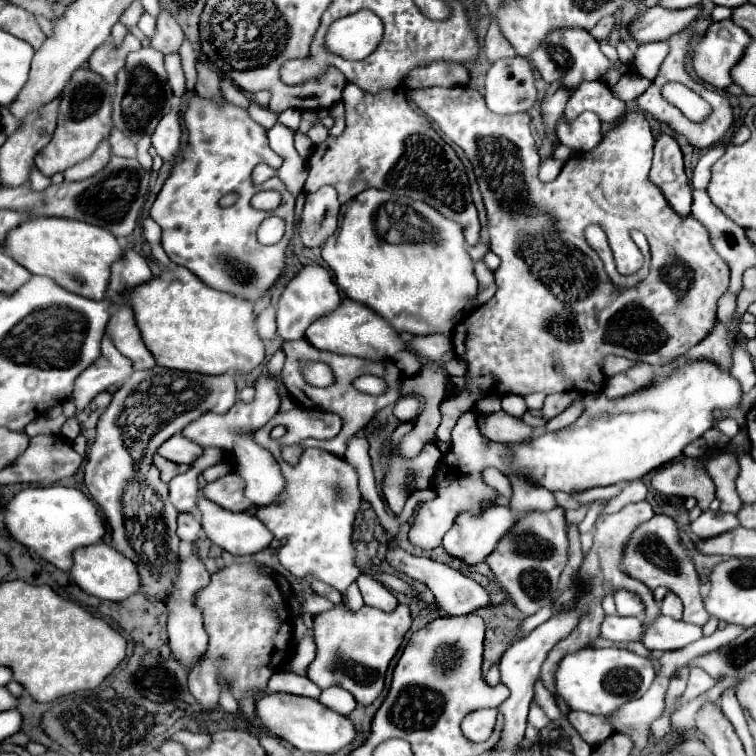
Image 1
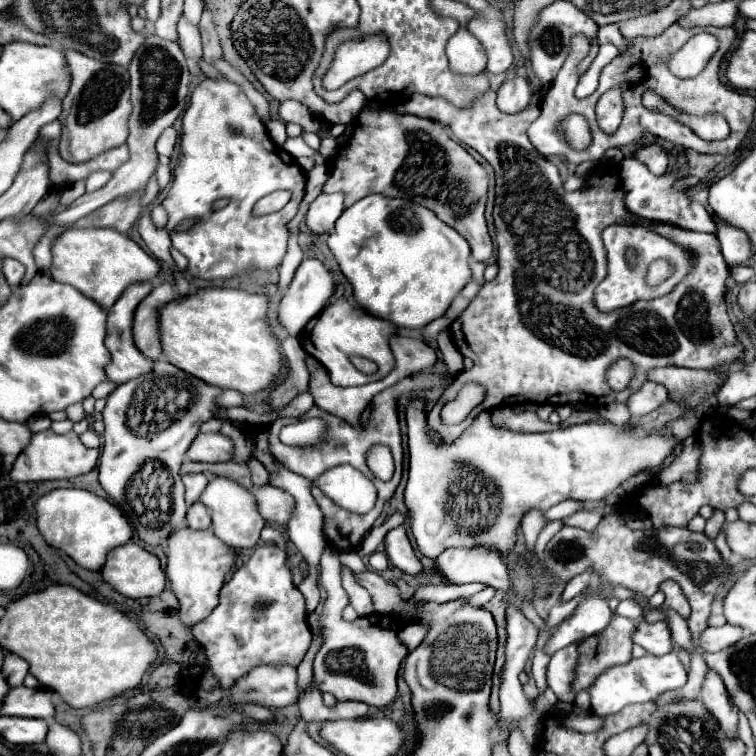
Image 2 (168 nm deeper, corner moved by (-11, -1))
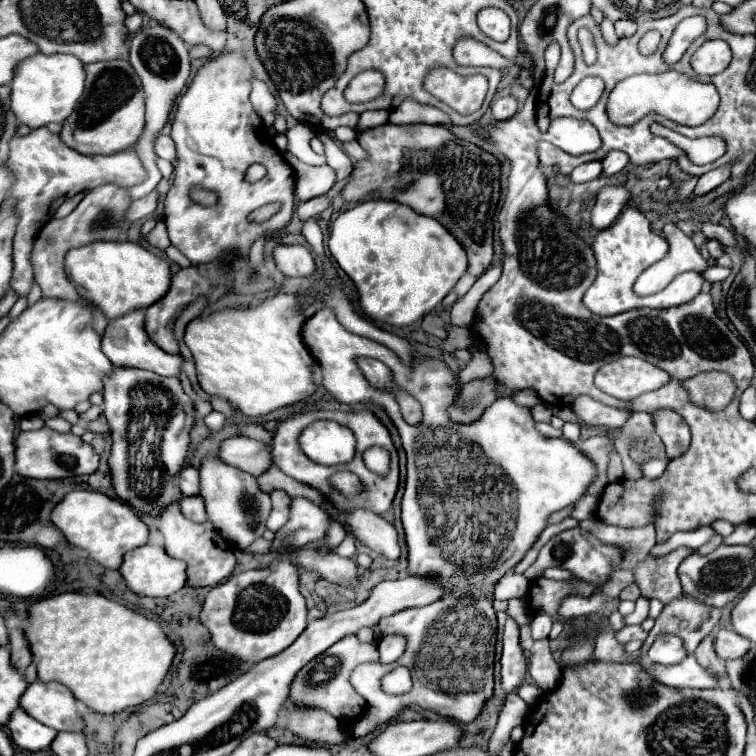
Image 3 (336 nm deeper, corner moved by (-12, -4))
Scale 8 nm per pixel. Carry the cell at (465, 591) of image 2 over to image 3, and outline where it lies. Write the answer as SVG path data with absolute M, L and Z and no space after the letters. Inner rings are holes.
M506 573L498 583L496 583L496 599L522 599L528 593L530 581L524 575L516 573Z

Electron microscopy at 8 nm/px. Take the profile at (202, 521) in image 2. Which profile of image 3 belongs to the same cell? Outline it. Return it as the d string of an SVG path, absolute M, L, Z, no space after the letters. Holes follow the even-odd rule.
M200 495L182 497L180 499L180 509L182 509L184 517L190 519L190 521L194 521L194 523L204 523L208 519L206 509L204 509L204 499Z

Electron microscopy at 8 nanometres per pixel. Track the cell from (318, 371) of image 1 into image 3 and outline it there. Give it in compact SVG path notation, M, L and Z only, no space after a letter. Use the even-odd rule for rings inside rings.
M322 307L318 309L302 329L302 337L310 355L318 359L322 367L322 385L340 401L340 403L362 403L372 401L384 407L386 415L396 425L402 447L408 457L408 477L406 477L406 491L402 497L402 523L406 531L406 545L408 545L408 573L416 577L436 577L442 587L446 589L444 595L424 607L404 609L396 615L382 619L380 631L384 635L404 635L406 637L406 651L404 655L394 661L392 665L380 662L363 663L355 668L350 683L352 687L365 698L366 711L354 721L352 733L354 737L364 737L364 733L372 733L376 727L394 721L400 711L408 705L420 705L422 709L434 711L442 717L456 719L460 723L472 723L484 703L494 693L494 645L496 645L496 611L492 607L494 601L494 585L504 577L510 569L514 569L522 557L532 549L538 541L540 533L548 525L548 517L572 503L576 503L588 489L588 485L596 479L596 467L582 451L568 443L566 439L550 439L538 433L534 427L531 409L520 407L510 399L496 399L480 419L470 425L454 423L448 417L448 407L456 399L460 389L458 377L450 371L450 367L442 359L421 356L415 358L410 365L402 363L400 357L390 351L386 345L380 345L372 339L354 335L346 331L332 309ZM358 357L374 357L386 363L392 373L394 381L402 385L420 405L422 405L422 421L418 425L408 425L396 403L392 393L382 393L374 389L366 377L362 375L356 359ZM396 667L408 667L412 673L414 687L410 693L404 695L388 695L381 687L382 675Z

